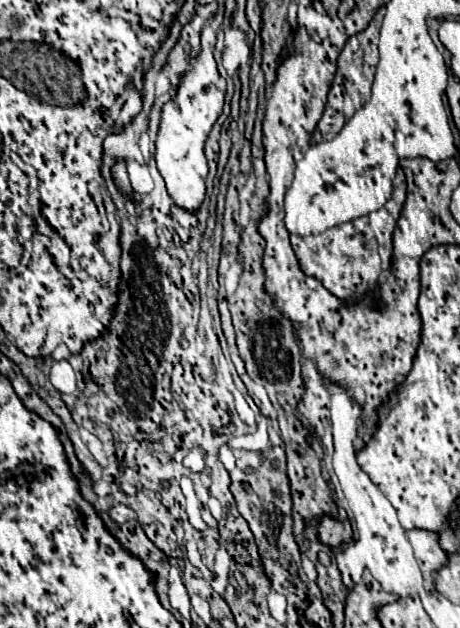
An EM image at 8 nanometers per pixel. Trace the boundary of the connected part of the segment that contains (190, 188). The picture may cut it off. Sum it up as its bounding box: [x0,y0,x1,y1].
[157,29,225,211]

